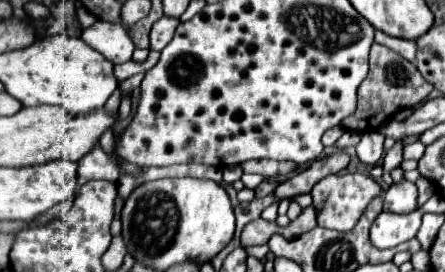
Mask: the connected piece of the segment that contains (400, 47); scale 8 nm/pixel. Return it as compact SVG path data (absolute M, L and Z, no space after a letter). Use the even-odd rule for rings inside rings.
M376 31L374 41L376 41L376 43L382 43L384 47L390 47L390 49L396 51L396 53L400 53L404 59L414 61L414 53L416 53L416 45L414 45L414 41L398 39L398 37L390 37L390 35L382 33L382 31Z

